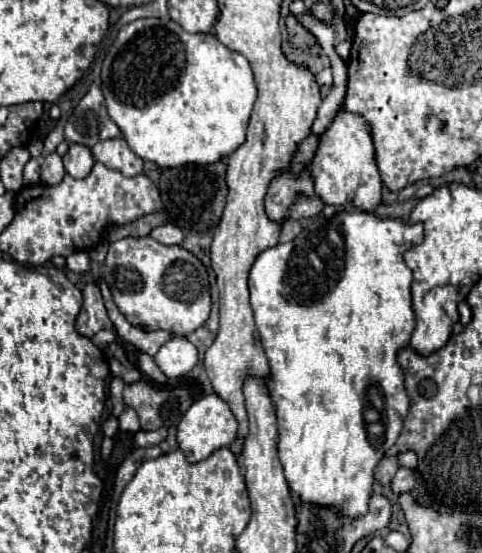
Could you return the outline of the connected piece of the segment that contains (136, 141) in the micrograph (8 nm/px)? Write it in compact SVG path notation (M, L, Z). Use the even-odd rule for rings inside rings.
M139 18L139 20L129 22L127 26L123 26L119 30L117 40L111 46L107 58L103 60L101 80L103 80L101 88L103 88L107 112L109 112L111 120L119 126L123 138L129 144L129 148L137 156L141 156L143 160L149 160L149 162L155 162L155 164L167 166L167 168L175 168L175 166L183 166L183 164L213 164L213 162L217 162L225 156L229 156L231 152L235 152L245 142L249 116L251 116L251 110L253 110L253 104L255 104L255 98L257 98L257 88L255 88L253 72L251 72L251 66L247 64L247 58L239 56L237 52L231 52L213 34L189 34L177 22L173 22L169 18L165 18L165 20L163 18Z

